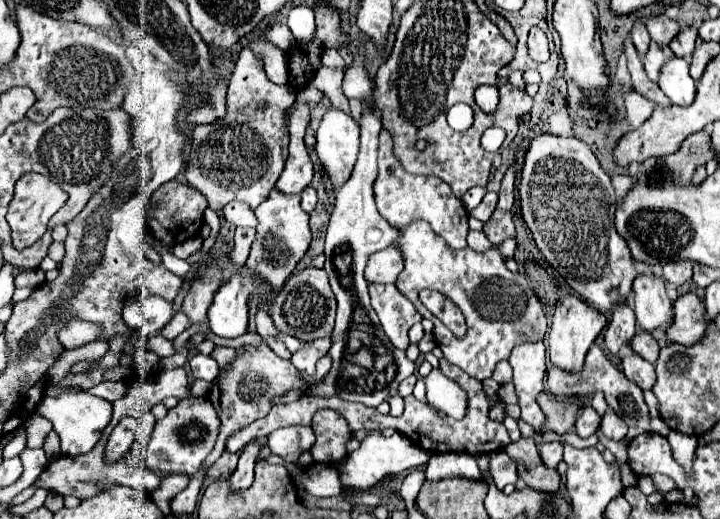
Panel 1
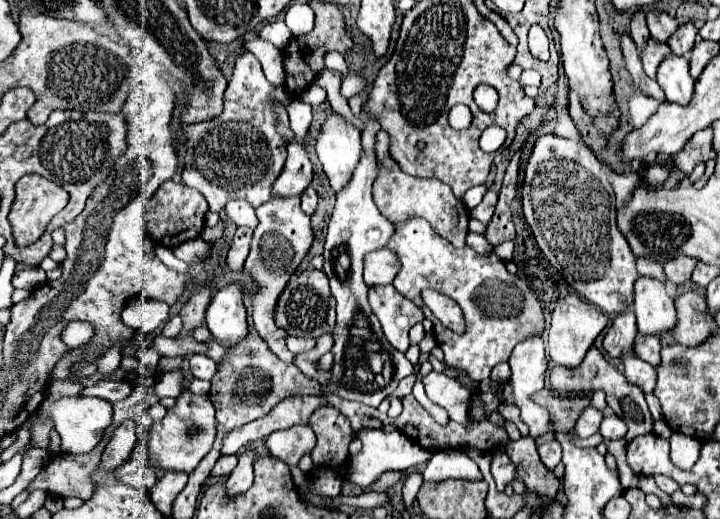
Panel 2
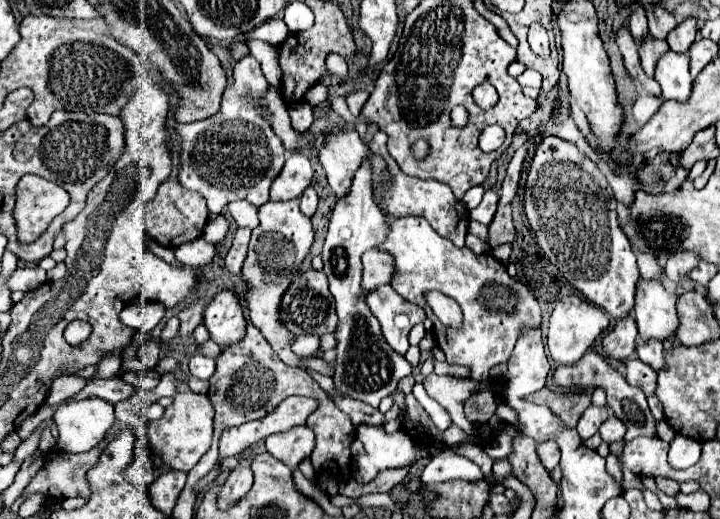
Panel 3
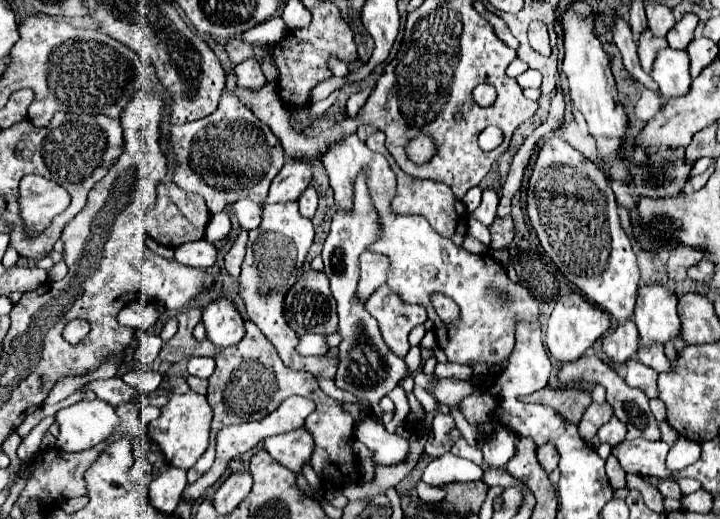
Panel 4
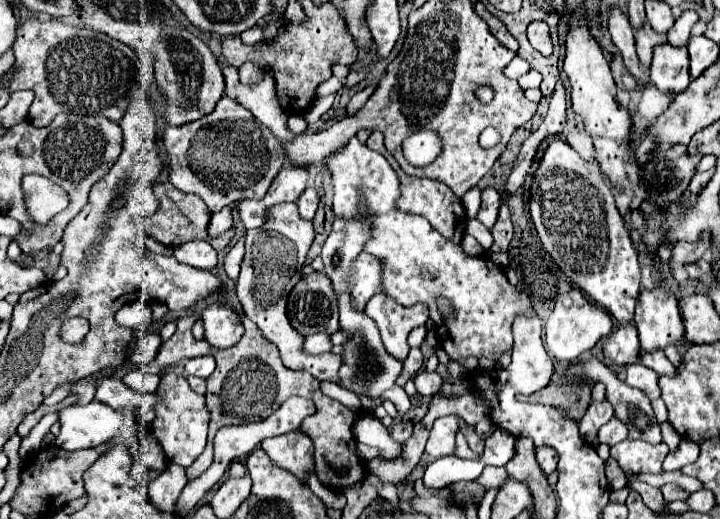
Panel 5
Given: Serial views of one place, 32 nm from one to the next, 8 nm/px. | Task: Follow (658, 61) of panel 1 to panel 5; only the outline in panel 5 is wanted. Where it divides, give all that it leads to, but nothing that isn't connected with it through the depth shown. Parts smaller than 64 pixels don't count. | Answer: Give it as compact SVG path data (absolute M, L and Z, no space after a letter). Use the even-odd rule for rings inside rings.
M644 24L638 32L636 32L636 48L638 48L638 58L642 62L642 66L648 70L652 64L652 52L656 48L656 44L664 44L666 42L666 34L656 34L650 24Z

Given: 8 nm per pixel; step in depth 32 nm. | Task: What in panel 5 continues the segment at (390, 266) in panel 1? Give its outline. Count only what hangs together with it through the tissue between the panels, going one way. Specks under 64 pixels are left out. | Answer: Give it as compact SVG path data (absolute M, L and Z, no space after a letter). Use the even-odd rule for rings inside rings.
M360 252L360 256L354 262L356 274L354 274L354 288L352 288L352 304L360 310L364 310L366 302L372 298L372 294L382 286L382 274L384 264L380 264L380 258Z

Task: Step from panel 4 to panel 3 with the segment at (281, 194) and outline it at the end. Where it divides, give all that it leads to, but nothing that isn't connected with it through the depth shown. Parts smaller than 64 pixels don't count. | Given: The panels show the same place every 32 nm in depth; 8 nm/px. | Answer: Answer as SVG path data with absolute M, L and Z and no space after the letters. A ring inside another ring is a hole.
M294 148L288 154L288 160L270 188L270 200L290 200L298 198L312 182L312 164L304 150Z

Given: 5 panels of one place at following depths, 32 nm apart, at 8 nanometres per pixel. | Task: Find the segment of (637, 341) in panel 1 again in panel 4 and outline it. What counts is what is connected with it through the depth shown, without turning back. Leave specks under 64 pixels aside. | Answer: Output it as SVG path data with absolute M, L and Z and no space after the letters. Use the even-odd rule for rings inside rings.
M652 344L652 348L640 346L636 358L638 358L642 364L654 368L656 372L668 372L668 370L670 370L670 362L668 362L668 358L666 358L666 354L664 354L664 346L662 346L662 344Z

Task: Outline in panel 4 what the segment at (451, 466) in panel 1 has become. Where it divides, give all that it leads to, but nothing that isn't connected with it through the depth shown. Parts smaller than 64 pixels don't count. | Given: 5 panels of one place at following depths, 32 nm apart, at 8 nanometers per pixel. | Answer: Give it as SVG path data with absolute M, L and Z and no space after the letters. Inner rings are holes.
M446 452L438 458L434 458L422 474L422 482L430 486L440 486L446 482L476 482L482 480L483 469L474 464L472 460L454 456L452 452Z

